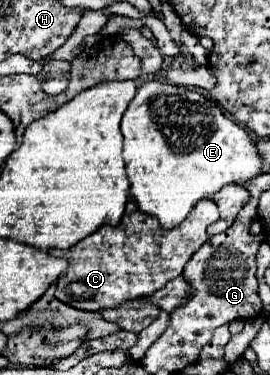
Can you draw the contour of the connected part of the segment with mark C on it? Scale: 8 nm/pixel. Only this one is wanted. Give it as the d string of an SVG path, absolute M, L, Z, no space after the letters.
M200 200L190 216L172 230L162 230L154 216L132 212L118 226L100 226L94 234L68 250L50 250L50 254L68 260L68 270L58 278L56 298L78 310L98 312L116 308L128 300L152 296L170 280L182 274L192 254L208 240L206 228L220 218L212 200Z

